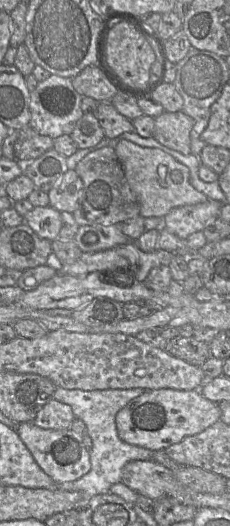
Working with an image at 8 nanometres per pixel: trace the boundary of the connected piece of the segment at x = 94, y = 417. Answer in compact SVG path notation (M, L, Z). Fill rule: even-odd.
M57 387L54 399L71 407L75 418L82 420L92 440L90 455L90 471L80 479L58 485L59 489L81 493L86 498L98 494L109 493L113 484L121 482L122 469L130 461L151 460L154 451L128 444L122 441L116 429L116 414L131 400L145 392L143 388L133 389L108 389L108 390L79 390Z

